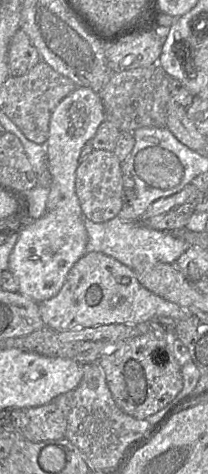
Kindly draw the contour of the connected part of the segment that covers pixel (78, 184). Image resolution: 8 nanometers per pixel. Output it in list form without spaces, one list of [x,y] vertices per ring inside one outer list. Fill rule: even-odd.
[[[93,150],[76,170],[75,190],[84,217],[94,223],[113,219],[122,209],[122,162],[113,151]]]

